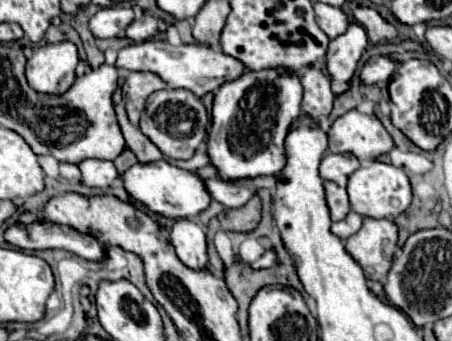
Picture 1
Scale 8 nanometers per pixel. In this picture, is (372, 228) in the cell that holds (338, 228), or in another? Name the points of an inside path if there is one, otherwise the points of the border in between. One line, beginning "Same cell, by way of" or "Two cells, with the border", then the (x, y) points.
Two cells, with the border (344, 241), (347, 240), (347, 238), (353, 236), (353, 234), (356, 234), (361, 229), (364, 217)

